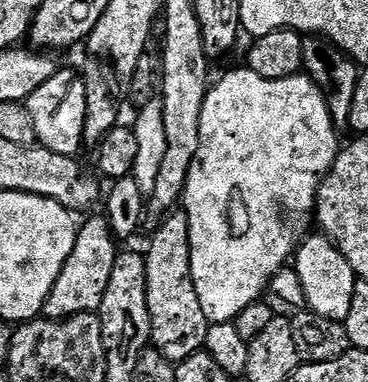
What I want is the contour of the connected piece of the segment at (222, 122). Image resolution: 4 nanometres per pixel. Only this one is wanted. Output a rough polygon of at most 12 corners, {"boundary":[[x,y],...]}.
{"boundary":[[306,74],[212,83],[181,201],[211,324],[268,291],[341,151]]}

